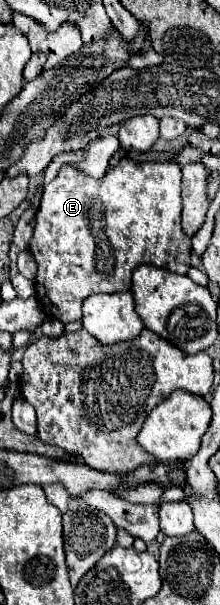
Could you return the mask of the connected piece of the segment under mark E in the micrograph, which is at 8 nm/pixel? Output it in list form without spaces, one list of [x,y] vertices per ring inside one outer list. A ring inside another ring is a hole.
[[[121,158],[119,164],[115,168],[109,168],[101,180],[85,176],[75,168],[63,166],[59,170],[59,174],[55,176],[55,180],[45,184],[43,200],[41,200],[35,222],[37,222],[35,232],[33,232],[33,238],[29,244],[29,252],[33,254],[33,258],[37,262],[35,296],[41,302],[43,310],[51,318],[61,320],[63,324],[73,322],[73,320],[81,320],[81,306],[83,306],[83,300],[87,296],[99,294],[99,292],[127,292],[127,290],[131,290],[131,274],[133,274],[135,266],[139,266],[139,264],[155,264],[159,268],[168,268],[177,274],[187,274],[187,270],[191,266],[191,238],[181,230],[181,168],[175,162],[131,162],[129,158]]]

